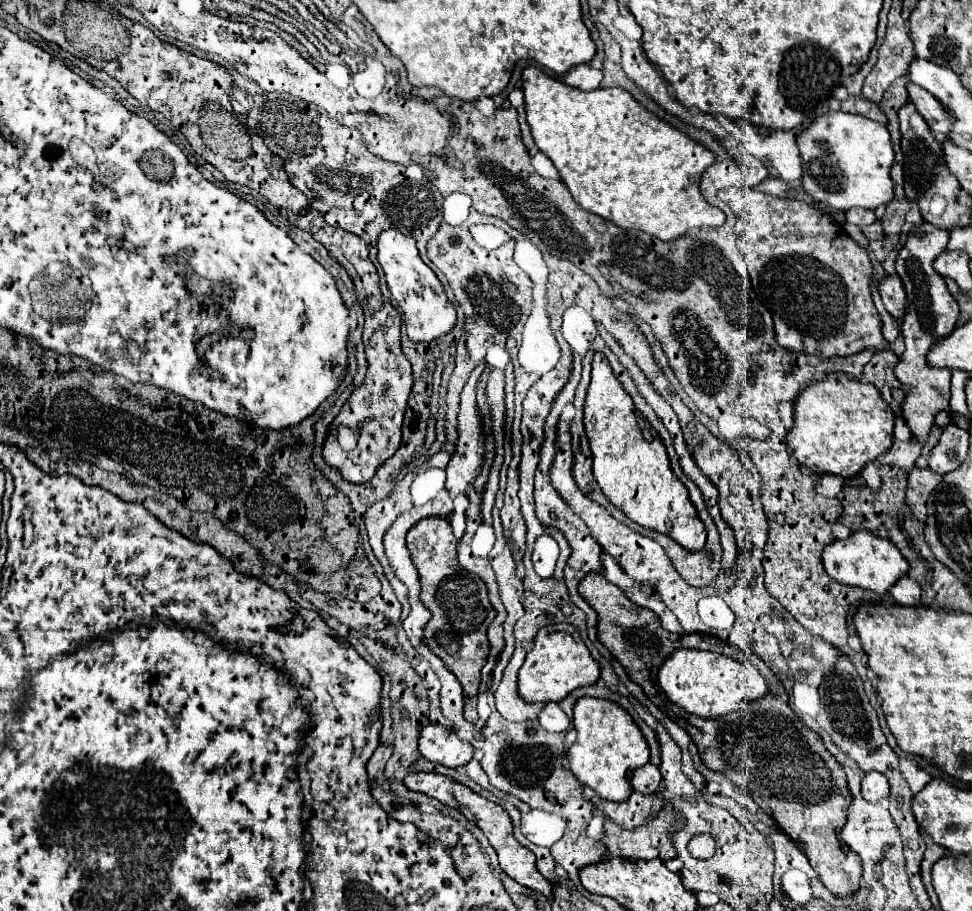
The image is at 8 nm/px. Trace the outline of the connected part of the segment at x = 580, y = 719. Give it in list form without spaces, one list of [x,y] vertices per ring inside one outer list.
[[[580,697],[574,705],[576,741],[568,747],[568,769],[606,801],[622,801],[630,791],[630,773],[650,761],[648,743],[632,715],[618,703],[596,697]]]

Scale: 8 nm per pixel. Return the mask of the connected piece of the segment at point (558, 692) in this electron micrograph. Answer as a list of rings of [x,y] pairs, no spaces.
[[[570,623],[546,625],[538,631],[532,651],[518,673],[518,693],[528,703],[548,703],[562,701],[570,691],[592,685],[600,677],[600,665],[592,659],[588,647],[584,645],[578,629]]]

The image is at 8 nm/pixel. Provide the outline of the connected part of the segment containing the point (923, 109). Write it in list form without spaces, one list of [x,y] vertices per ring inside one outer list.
[[[912,81],[906,83],[906,91],[908,91],[910,103],[916,105],[918,113],[924,117],[930,131],[938,139],[944,139],[946,131],[950,131],[950,115],[946,115],[942,103],[938,103],[938,99],[934,99],[926,89],[922,89],[920,85],[916,85]]]

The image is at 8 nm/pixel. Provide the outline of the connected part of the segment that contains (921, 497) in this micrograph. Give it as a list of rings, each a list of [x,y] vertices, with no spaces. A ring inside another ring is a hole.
[[[914,467],[908,473],[908,491],[906,491],[906,503],[912,509],[914,517],[920,521],[926,521],[926,499],[934,491],[934,487],[940,483],[940,475],[926,469]]]

